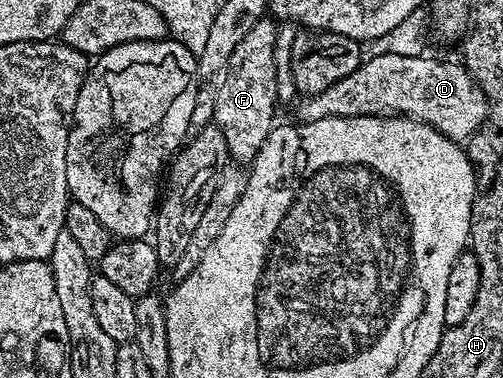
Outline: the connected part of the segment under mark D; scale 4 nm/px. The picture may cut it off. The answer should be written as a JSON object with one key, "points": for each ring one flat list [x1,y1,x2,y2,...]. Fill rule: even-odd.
{"points":[[381,54,363,61,349,78,333,82,329,90,316,96,304,96,298,101,300,121,320,120,330,116,408,116,435,128,442,136,456,142,466,141,485,122,487,95,462,63,434,60,428,54,401,57]]}

